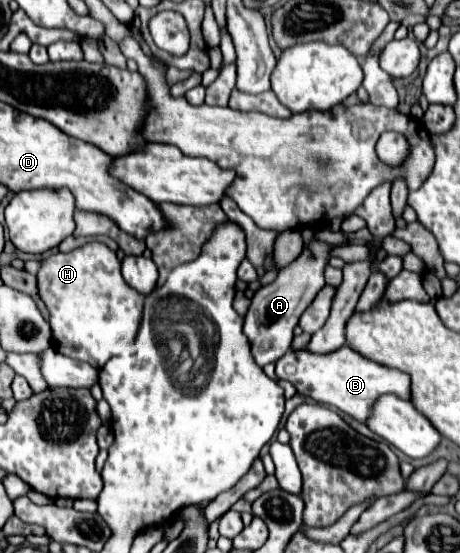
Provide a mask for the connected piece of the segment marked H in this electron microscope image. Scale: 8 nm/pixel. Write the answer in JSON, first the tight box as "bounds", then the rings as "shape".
{"bounds":[38,241,144,369],"shape":[[[92,241],[70,253],[54,253],[42,259],[38,269],[38,295],[46,303],[52,343],[62,355],[86,361],[96,369],[134,343],[144,295],[134,291],[120,273],[120,261],[104,243]]]}

